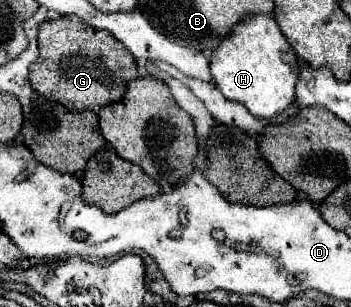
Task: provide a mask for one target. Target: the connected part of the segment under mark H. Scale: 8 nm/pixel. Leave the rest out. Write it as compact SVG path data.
M247 17L245 23L237 25L233 37L227 37L213 53L211 75L227 99L245 105L257 119L271 119L295 101L299 59L273 17Z

